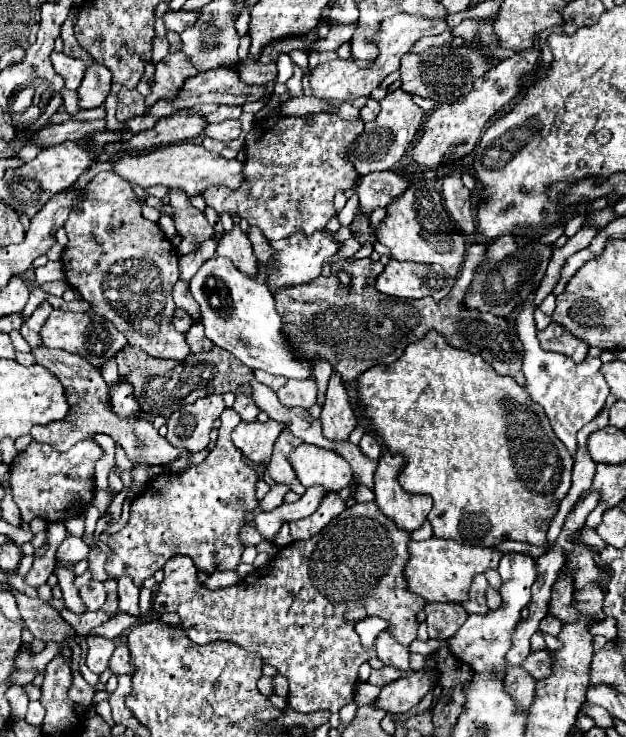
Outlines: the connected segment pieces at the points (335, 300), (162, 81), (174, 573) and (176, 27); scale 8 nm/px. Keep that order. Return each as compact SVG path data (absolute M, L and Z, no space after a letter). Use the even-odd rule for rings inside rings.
M359 259L355 263L339 261L333 265L329 277L321 275L311 281L311 285L295 285L295 289L281 289L275 293L277 311L283 321L287 321L287 337L291 337L291 345L295 345L299 353L309 355L311 365L321 355L331 361L345 383L351 383L375 365L395 363L407 345L421 341L427 331L435 329L449 345L479 353L499 375L511 375L521 387L525 385L525 375L521 371L523 343L517 331L507 319L463 309L467 283L456 282L455 289L437 303L431 297L427 297L427 301L395 301L395 297L387 297L375 289L375 279L381 271L383 265L371 263L371 259ZM341 269L353 277L347 287L337 279L337 271Z
M181 51L167 55L163 61L157 63L155 83L151 87L151 95L147 97L147 109L151 109L159 99L175 99L185 79L193 75L195 75L195 69L187 65L187 57L183 57Z
M375 501L353 503L343 515L331 521L327 529L319 531L309 541L291 543L289 547L281 549L277 557L265 567L255 569L253 575L247 575L245 581L221 591L209 591L197 581L197 569L189 557L171 557L171 561L163 565L165 579L157 589L153 609L175 611L181 617L189 639L197 645L229 641L243 649L255 649L255 653L261 653L265 663L277 667L277 671L289 679L291 691L287 701L295 711L311 713L329 709L337 713L355 697L359 665L375 657L375 649L365 651L353 625L343 621L343 613L347 609L355 609L355 605L367 605L369 615L377 615L389 621L391 627L387 631L405 647L409 647L417 637L415 617L423 609L425 601L411 593L407 587L405 565L409 561L409 541L409 533L385 517Z
M167 11L163 15L163 21L165 21L165 27L171 29L171 31L177 31L177 33L183 33L187 27L193 27L195 21L199 17L199 11Z

